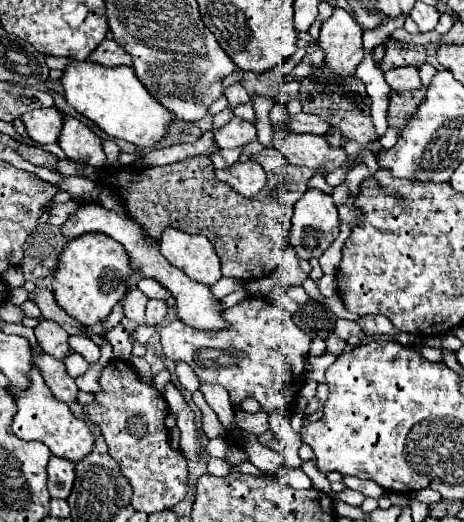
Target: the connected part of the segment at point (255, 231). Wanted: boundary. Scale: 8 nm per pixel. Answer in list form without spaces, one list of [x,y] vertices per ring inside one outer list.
[[[206,155],[164,167],[108,167],[108,175],[106,167],[102,171],[100,183],[112,187],[124,199],[128,215],[136,223],[142,223],[146,233],[158,239],[164,229],[174,227],[186,233],[206,235],[222,261],[222,275],[240,281],[266,277],[268,273],[276,271],[282,261],[284,247],[288,245],[286,237],[290,233],[294,203],[308,189],[306,177],[322,173],[308,171],[308,175],[292,175],[292,167],[286,165],[282,169],[282,181],[276,181],[276,171],[268,173],[268,183],[262,193],[246,199],[226,183],[214,179],[214,165]]]

